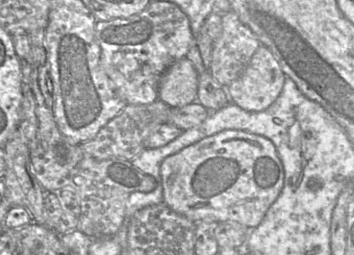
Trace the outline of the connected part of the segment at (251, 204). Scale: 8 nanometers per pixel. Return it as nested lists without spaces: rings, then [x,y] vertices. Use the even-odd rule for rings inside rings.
[[[223,130],[166,157],[160,165],[160,174],[163,203],[174,212],[195,223],[231,222],[249,229],[261,223],[284,186],[284,169],[273,142],[242,130]]]

